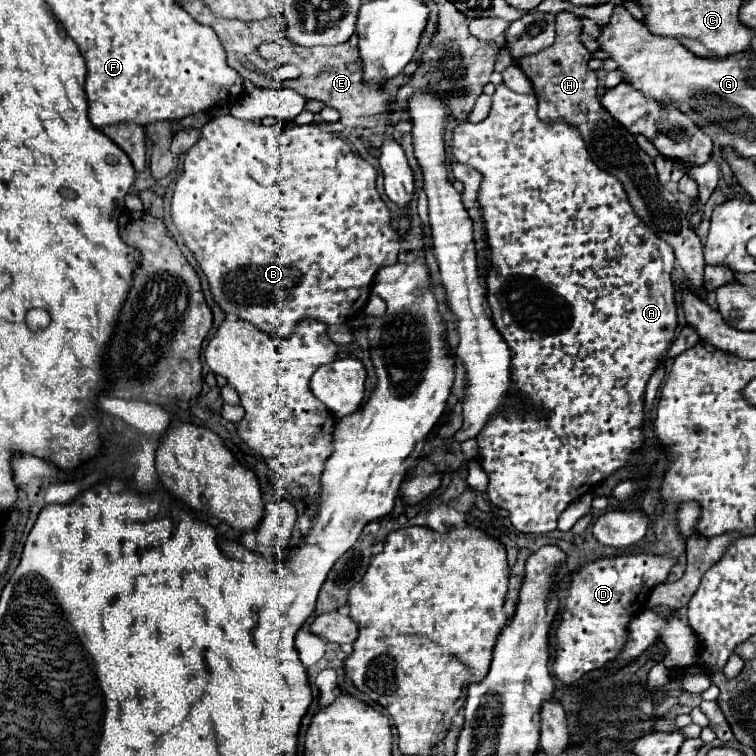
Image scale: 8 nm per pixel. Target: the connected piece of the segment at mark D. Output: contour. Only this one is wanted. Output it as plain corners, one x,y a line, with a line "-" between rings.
649,552
628,556
616,556
602,558
590,564
582,564
576,574
572,574
570,590
566,596
564,614
560,620
560,626
556,628
556,658
554,658
554,676
562,682
576,682
586,672
602,668
606,662
614,660
616,654
622,650
626,642
626,626
632,616
640,614
646,608
648,594
654,586
666,582
673,565
679,563
679,559
670,559
664,555
655,555

